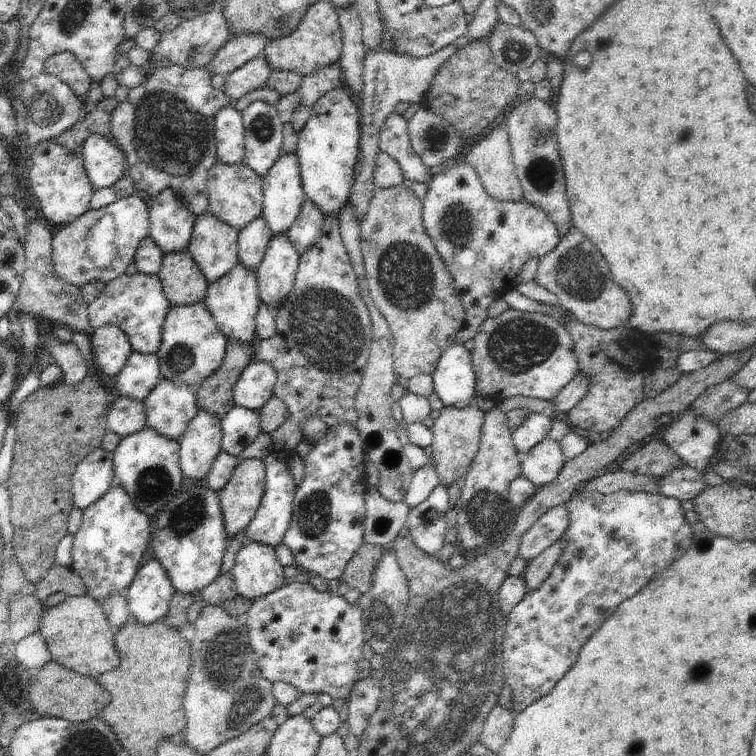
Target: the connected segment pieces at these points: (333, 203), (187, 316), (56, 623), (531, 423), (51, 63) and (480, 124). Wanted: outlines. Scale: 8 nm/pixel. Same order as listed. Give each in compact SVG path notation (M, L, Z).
M344 86L323 95L311 107L310 119L299 133L298 148L295 151L305 197L320 208L325 218L328 215L339 216L341 209L348 204L355 180L353 167L359 153L361 117L351 95Z
M204 301L192 305L174 305L163 323L158 352L162 380L188 384L198 391L204 380L222 365L229 339L221 332Z
M73 595L61 604L45 609L39 632L53 661L77 674L96 680L102 674L117 668L120 663L113 638L115 634L108 623L107 615L101 604L89 595Z
M544 411L529 412L522 425L512 434L515 448L521 456L548 437L556 418L555 415L550 416Z
M67 51L54 54L45 61L44 67L46 73L64 82L79 98L88 94L91 77L74 54Z
M473 41L461 48L459 52L451 57L435 74L430 91L424 94L422 106L431 112L437 113L451 123L462 141L474 138L483 133L488 124L496 120L500 114L505 114L514 104L520 95L520 80L518 76L503 70L494 61L489 44L486 42Z

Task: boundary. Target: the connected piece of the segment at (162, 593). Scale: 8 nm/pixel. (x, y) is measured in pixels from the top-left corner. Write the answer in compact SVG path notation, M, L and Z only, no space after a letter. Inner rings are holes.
M154 559L144 564L125 593L132 619L144 625L164 619L175 592L160 562Z

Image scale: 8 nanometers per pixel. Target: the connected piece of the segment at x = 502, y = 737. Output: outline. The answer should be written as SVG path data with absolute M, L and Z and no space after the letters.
M494 706L484 722L480 743L497 754L509 738L516 716L513 709Z

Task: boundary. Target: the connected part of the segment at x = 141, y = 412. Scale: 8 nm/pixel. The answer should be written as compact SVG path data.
M120 397L107 413L107 431L124 439L146 426L147 415L144 402L131 397Z

